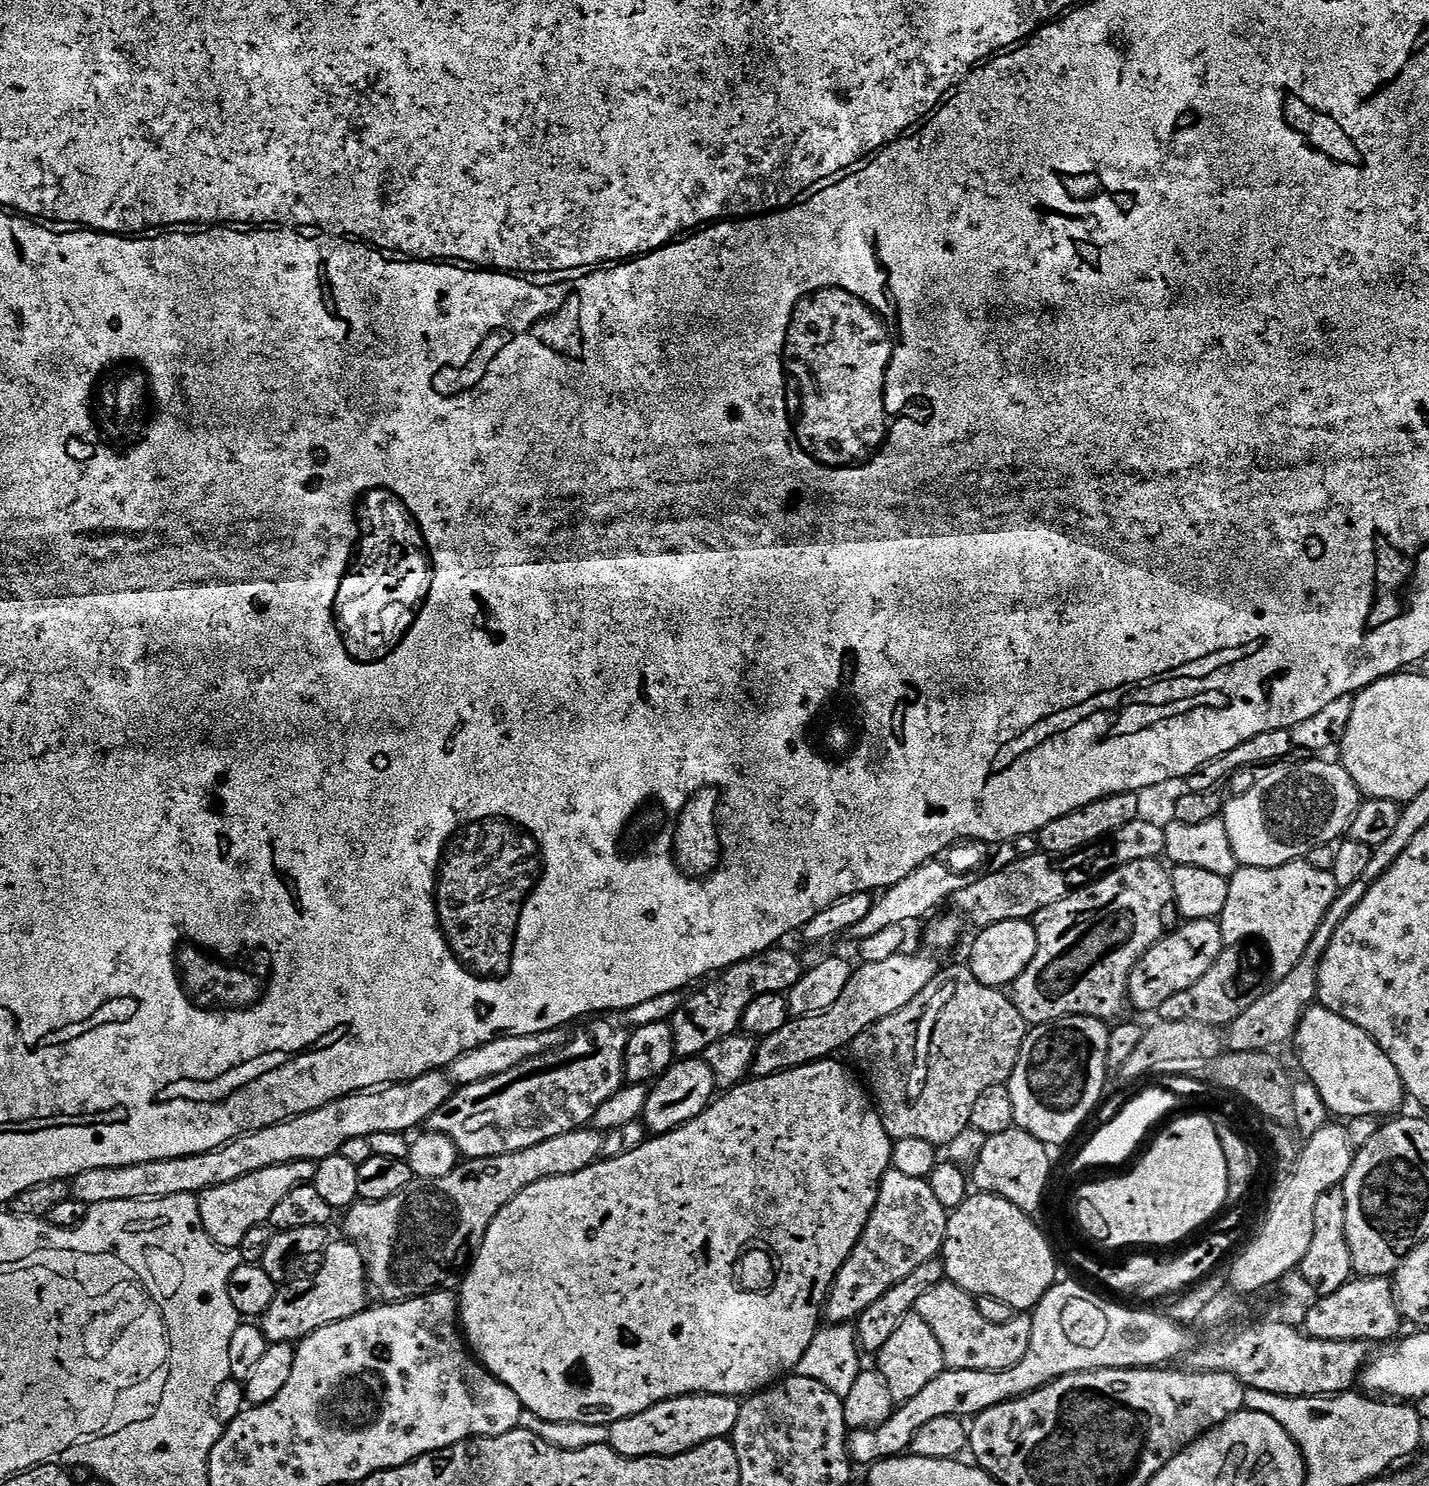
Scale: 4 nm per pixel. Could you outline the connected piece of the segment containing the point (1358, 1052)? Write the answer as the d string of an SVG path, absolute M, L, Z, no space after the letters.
M1323 1006L1315 1007L1303 1009L1294 1041L1296 1056L1305 1074L1312 1079L1321 1102L1340 1116L1372 1116L1382 1111L1384 1087L1388 1080L1380 1069L1381 1061L1372 1057L1373 1049L1364 1033L1355 1028L1345 1016L1339 1016Z

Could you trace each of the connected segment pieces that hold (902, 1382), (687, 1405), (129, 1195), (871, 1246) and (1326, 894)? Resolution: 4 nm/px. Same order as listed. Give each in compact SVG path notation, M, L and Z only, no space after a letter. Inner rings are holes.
M915 1314L901 1318L894 1332L875 1353L874 1359L880 1367L878 1369L880 1379L886 1382L892 1399L896 1402L914 1398L918 1390L930 1386L930 1382L934 1382L934 1378L938 1378L940 1373L945 1371L942 1346L938 1346L938 1338L934 1338L930 1326L926 1326L926 1322L922 1322L922 1318Z
M675 1396L642 1410L642 1414L607 1425L606 1444L620 1456L630 1458L677 1456L711 1440L731 1437L740 1406L741 1401L735 1396Z
M387 1086L356 1092L353 1096L338 1098L318 1110L310 1110L301 1116L292 1116L289 1120L235 1136L229 1144L202 1154L142 1162L134 1166L82 1170L82 1174L71 1177L70 1196L83 1206L91 1206L102 1202L157 1200L170 1198L174 1194L199 1194L208 1188L234 1182L246 1174L266 1170L270 1166L303 1160L325 1160L337 1155L343 1149L340 1148L343 1144L360 1140L363 1136L384 1136L387 1132L411 1133L428 1120L434 1112L434 1106L437 1104L426 1104L420 1098L398 1096L398 1092L391 1092Z
M895 1170L885 1172L876 1189L876 1205L864 1223L864 1232L836 1273L822 1305L823 1319L829 1325L855 1321L860 1313L878 1302L888 1288L893 1288L925 1260L935 1257L949 1231L948 1218L949 1213L942 1202L938 1202L927 1179L910 1178L910 1174Z
M1293 862L1277 868L1240 866L1228 880L1225 906L1218 917L1220 939L1228 946L1239 945L1239 940L1248 940L1251 936L1261 940L1276 976L1288 976L1295 970L1308 943L1315 938L1334 893L1329 873L1319 872L1308 863Z

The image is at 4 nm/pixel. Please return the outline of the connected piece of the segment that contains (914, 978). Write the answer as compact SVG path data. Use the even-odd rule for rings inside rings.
M897 954L886 958L886 962L874 962L873 964L860 964L857 972L853 971L844 984L842 994L824 1012L814 1012L810 1016L797 1016L789 1019L782 1026L782 1030L774 1030L774 1034L763 1037L757 1043L756 1056L752 1059L750 1069L753 1077L772 1076L775 1072L789 1072L792 1068L801 1068L807 1064L813 1064L815 1060L827 1060L839 1048L847 1049L862 1030L869 1028L874 1022L902 1010L918 994L922 994L929 987L928 983L936 976L936 964L928 956L904 956Z

